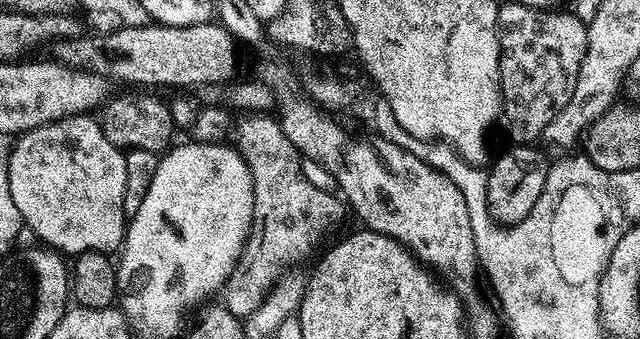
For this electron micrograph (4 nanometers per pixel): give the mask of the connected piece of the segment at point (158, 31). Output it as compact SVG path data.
M215 21L193 26L121 25L119 29L108 35L96 34L93 38L57 38L50 46L51 57L61 66L82 73L100 74L112 84L130 82L134 88L196 88L192 86L224 80L236 70L237 43Z

